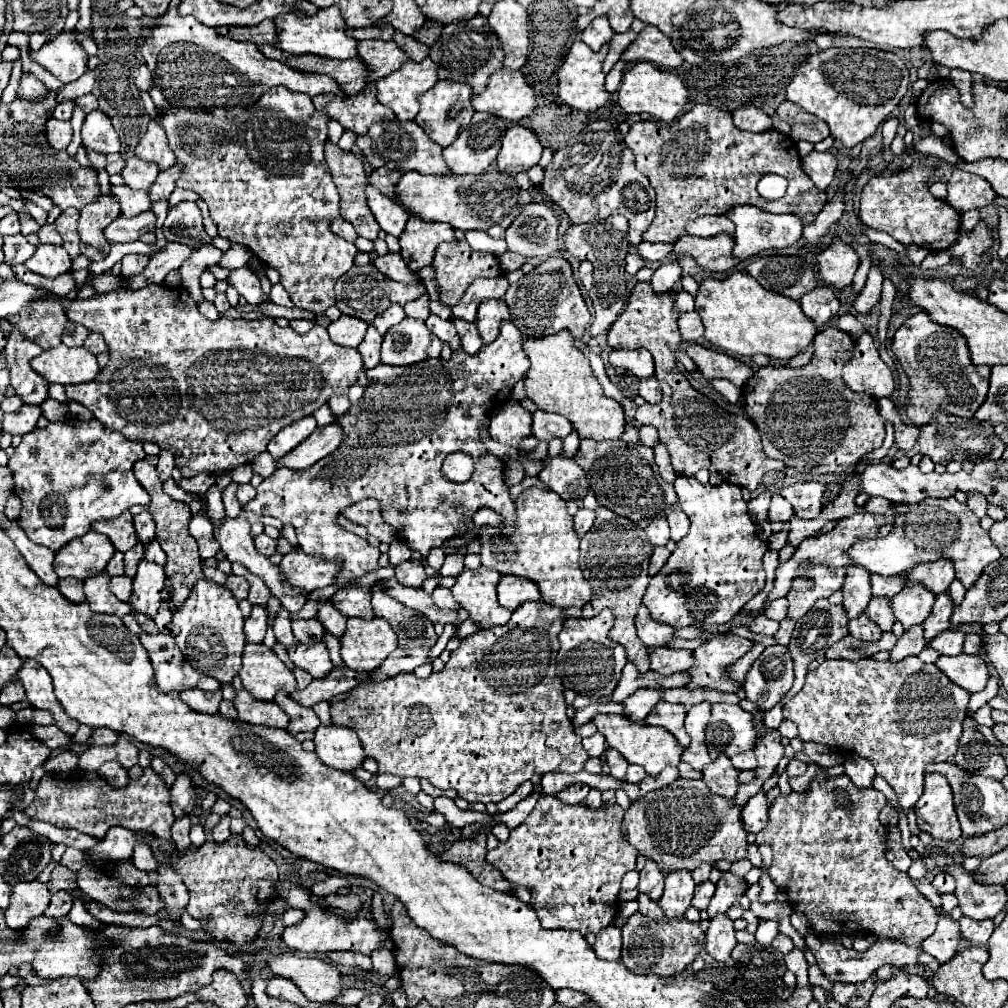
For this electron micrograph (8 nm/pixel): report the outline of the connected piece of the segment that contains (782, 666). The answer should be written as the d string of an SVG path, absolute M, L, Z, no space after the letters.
M768 647L750 667L744 681L746 699L762 711L772 709L792 687L794 665L786 647Z

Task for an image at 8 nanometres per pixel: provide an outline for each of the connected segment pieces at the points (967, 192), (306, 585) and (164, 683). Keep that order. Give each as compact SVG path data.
M954 169L950 181L948 181L948 197L946 203L950 203L958 213L980 209L992 205L996 199L994 189L988 181L984 181L978 175Z
M294 549L280 561L280 569L290 581L290 585L298 585L298 589L322 589L336 583L340 571L340 559L322 559L310 557L302 549Z
M142 633L140 641L146 647L150 663L154 667L156 685L164 693L184 691L184 689L192 689L192 687L198 687L204 691L214 691L220 687L220 683L214 681L214 677L208 677L204 673L194 671L184 661L172 635Z

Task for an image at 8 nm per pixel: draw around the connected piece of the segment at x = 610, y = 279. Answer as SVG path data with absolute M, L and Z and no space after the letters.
M614 215L614 217L608 217L604 221L596 221L596 223L572 225L564 235L564 243L566 243L566 249L574 257L590 261L596 269L594 287L592 287L592 291L588 291L592 305L594 305L594 323L590 327L590 333L600 335L606 329L610 329L610 325L616 321L616 317L620 313L624 313L622 309L626 309L628 297L630 297L630 287L626 285L628 275L624 271L624 257L630 249L628 221L622 215Z

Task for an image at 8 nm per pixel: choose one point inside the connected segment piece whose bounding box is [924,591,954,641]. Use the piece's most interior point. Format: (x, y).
(939, 619)

